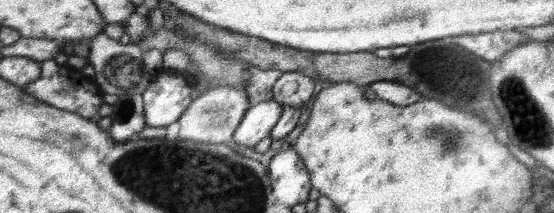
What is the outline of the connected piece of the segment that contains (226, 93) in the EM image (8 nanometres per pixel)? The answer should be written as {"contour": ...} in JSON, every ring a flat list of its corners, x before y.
{"contour":[[213,84,200,93,186,111,182,113,178,123,180,124,178,137,180,139,194,139,194,141,212,142,223,144,232,138,234,130,242,121,246,110,250,107,248,93,245,89,236,89,223,84]]}

